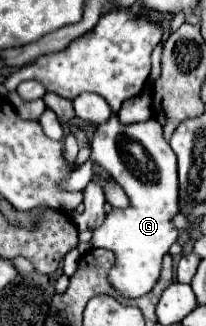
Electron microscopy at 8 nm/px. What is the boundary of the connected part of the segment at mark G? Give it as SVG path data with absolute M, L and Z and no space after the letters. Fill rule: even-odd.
M112 116L106 124L98 126L92 138L92 156L94 162L98 162L126 192L130 198L128 208L112 208L112 212L106 214L102 226L94 230L92 244L94 248L106 248L112 250L116 256L114 266L108 270L108 282L110 286L120 292L126 298L140 298L148 294L156 280L160 278L162 270L162 256L168 252L168 248L176 242L178 230L172 224L172 218L180 212L178 210L178 168L176 168L176 154L172 152L170 144L162 136L162 126L158 126L158 120L146 120L138 124L120 124L118 116ZM126 140L140 142L144 150L150 154L158 168L158 182L146 182L142 184L124 164L122 160L122 148L126 146Z

